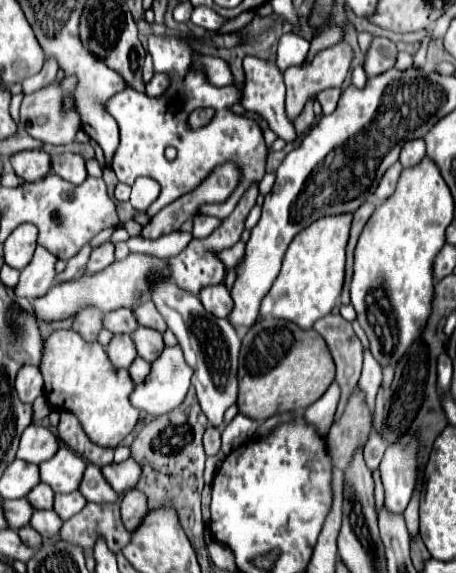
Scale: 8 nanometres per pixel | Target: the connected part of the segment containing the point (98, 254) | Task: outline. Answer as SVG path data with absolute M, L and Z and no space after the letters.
M105 242L105 244L97 246L97 248L91 252L91 258L89 258L89 262L87 262L87 268L91 268L89 274L101 272L101 270L105 270L107 266L111 266L113 260L115 260L113 254L115 254L113 242Z

